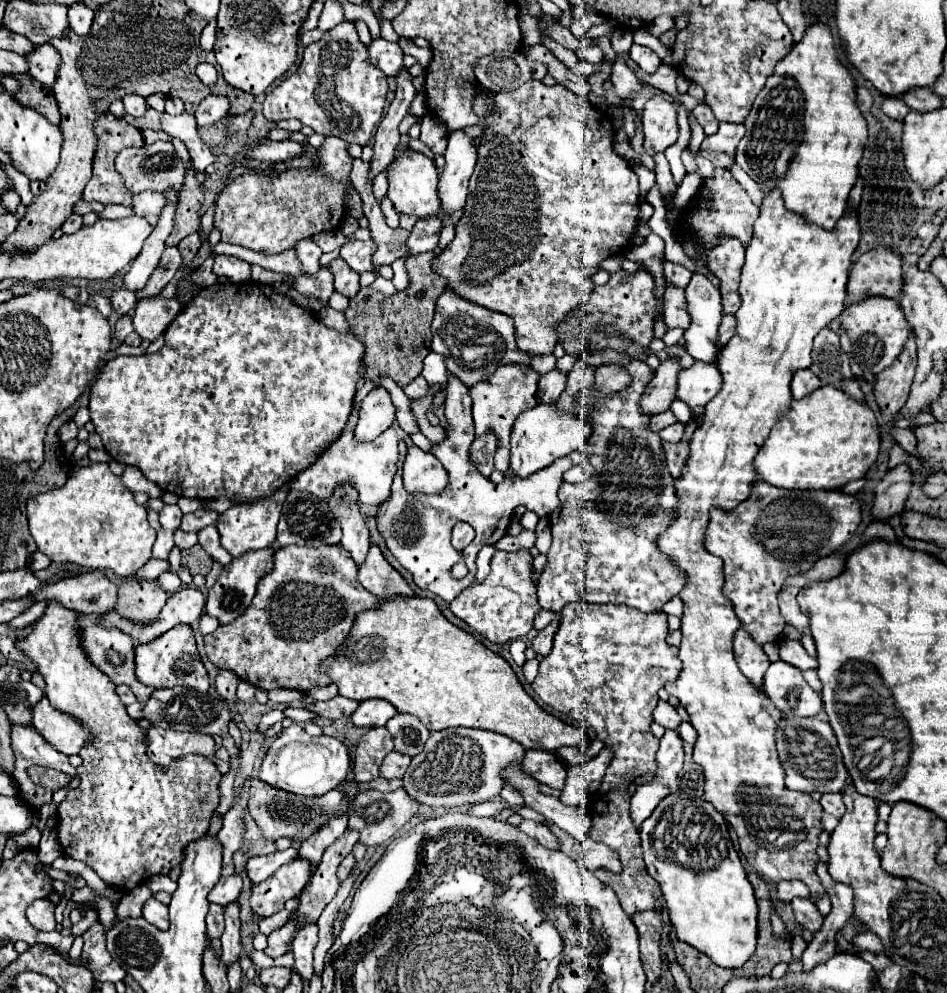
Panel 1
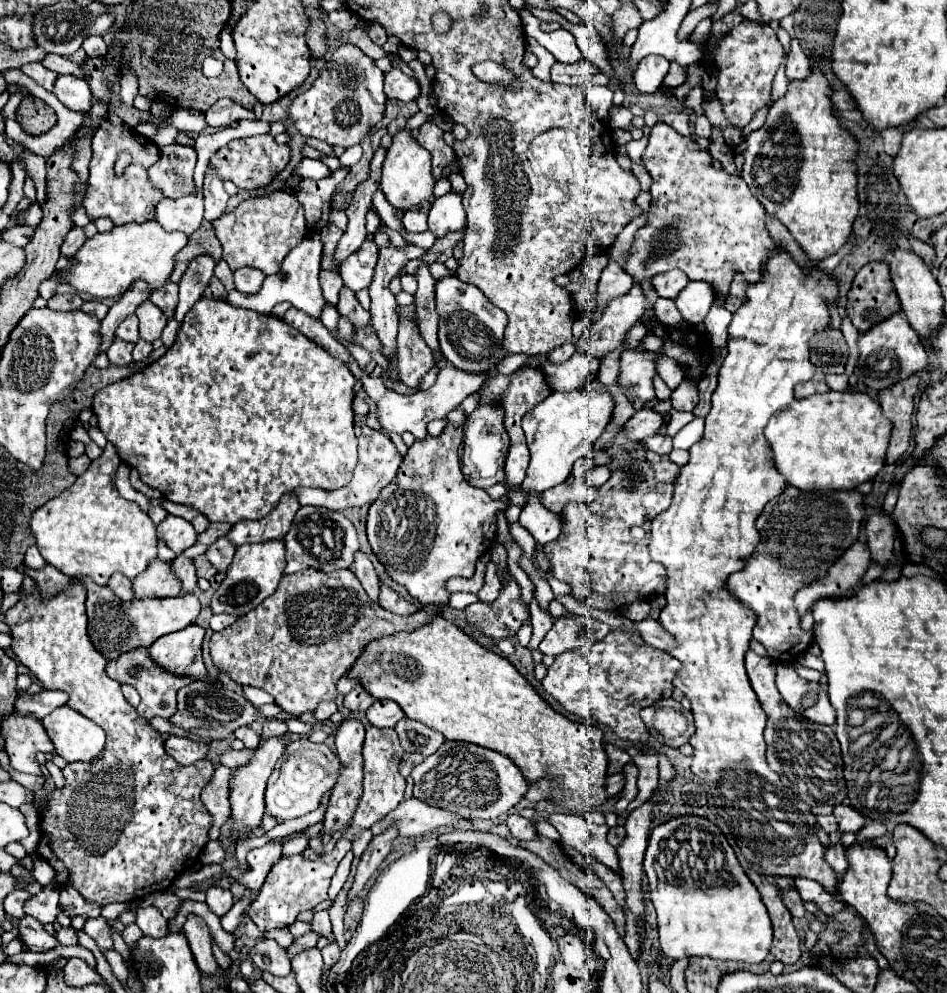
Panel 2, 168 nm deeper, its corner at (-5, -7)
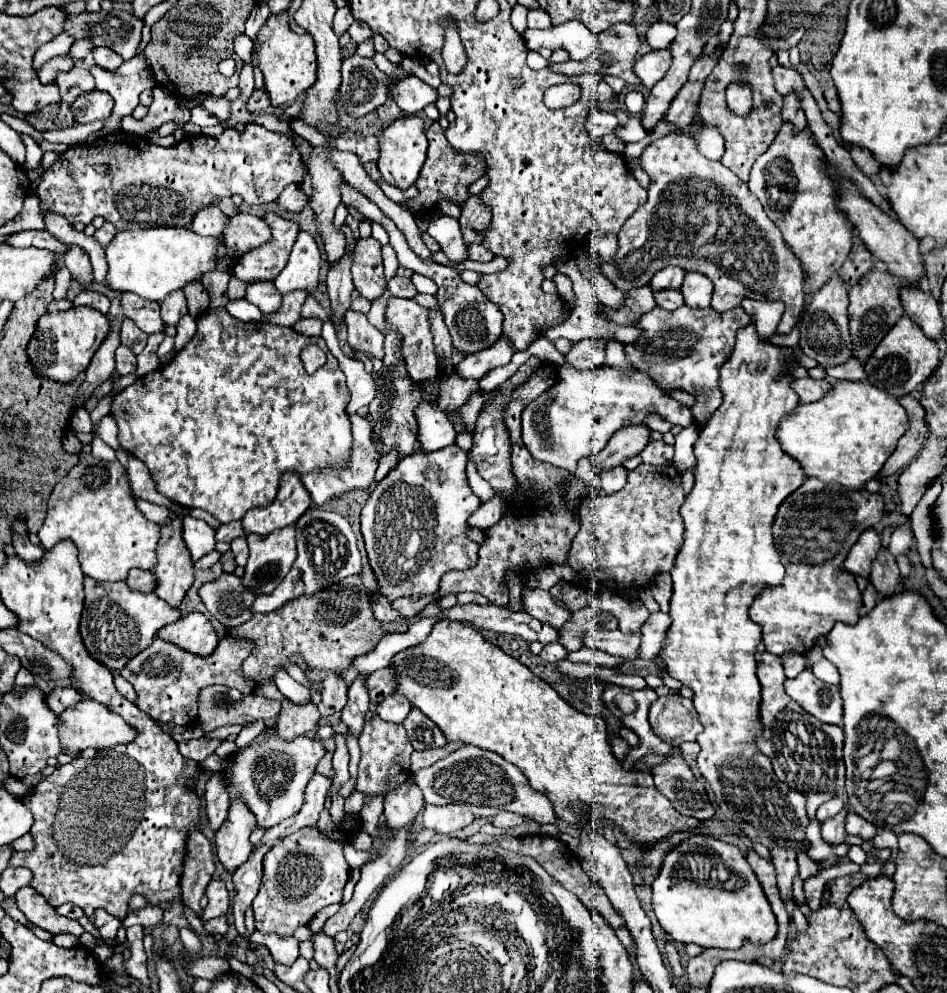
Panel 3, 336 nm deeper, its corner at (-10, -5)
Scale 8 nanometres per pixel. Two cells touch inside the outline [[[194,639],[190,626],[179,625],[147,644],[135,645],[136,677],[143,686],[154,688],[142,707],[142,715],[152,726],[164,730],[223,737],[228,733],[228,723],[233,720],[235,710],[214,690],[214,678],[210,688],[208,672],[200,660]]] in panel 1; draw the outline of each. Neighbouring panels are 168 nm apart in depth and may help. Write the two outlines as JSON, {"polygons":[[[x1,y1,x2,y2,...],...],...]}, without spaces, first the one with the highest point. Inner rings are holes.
{"polygons":[[[179,625,147,644,137,643,135,645,135,673,138,681,142,682,143,686,154,689,184,686,197,690,200,694,208,693,210,688,208,672,200,660,194,639,190,626]],[[214,678,212,688,206,694,200,694,197,690,191,690,184,686,173,688,154,689,151,697,142,707,143,718,148,720,152,726,164,730,175,730,177,732,198,732,214,736,224,736,228,733,228,723,233,720,233,706,218,696,214,690]]]}

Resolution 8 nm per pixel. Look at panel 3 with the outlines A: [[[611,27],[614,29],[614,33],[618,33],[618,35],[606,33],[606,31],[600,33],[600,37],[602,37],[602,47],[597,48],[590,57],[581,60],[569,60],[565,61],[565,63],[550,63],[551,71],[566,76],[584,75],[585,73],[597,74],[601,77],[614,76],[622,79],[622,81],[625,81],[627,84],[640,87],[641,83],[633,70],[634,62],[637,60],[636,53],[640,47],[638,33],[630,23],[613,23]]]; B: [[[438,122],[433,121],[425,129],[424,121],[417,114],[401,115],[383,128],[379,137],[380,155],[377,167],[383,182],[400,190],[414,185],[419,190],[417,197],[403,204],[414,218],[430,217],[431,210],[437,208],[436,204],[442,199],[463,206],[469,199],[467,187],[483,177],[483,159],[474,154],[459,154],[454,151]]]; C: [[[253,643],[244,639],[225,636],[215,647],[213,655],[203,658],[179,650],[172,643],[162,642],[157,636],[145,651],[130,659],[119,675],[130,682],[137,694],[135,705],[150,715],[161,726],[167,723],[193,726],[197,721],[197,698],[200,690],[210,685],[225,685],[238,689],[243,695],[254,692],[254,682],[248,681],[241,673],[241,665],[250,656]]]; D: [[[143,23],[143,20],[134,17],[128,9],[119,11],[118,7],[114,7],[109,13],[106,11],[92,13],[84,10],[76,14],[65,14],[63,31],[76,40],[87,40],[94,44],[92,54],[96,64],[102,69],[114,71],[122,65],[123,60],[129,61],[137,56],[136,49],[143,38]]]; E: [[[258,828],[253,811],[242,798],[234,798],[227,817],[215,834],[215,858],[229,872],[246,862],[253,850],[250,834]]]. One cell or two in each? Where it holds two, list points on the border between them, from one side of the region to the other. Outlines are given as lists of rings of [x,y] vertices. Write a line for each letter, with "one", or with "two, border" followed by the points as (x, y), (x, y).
A: one
B: two, border (426, 129), (424, 131), (428, 144), (426, 157), (415, 184)
C: one
D: two, border (95, 47), (105, 46), (111, 48), (123, 59)
E: one

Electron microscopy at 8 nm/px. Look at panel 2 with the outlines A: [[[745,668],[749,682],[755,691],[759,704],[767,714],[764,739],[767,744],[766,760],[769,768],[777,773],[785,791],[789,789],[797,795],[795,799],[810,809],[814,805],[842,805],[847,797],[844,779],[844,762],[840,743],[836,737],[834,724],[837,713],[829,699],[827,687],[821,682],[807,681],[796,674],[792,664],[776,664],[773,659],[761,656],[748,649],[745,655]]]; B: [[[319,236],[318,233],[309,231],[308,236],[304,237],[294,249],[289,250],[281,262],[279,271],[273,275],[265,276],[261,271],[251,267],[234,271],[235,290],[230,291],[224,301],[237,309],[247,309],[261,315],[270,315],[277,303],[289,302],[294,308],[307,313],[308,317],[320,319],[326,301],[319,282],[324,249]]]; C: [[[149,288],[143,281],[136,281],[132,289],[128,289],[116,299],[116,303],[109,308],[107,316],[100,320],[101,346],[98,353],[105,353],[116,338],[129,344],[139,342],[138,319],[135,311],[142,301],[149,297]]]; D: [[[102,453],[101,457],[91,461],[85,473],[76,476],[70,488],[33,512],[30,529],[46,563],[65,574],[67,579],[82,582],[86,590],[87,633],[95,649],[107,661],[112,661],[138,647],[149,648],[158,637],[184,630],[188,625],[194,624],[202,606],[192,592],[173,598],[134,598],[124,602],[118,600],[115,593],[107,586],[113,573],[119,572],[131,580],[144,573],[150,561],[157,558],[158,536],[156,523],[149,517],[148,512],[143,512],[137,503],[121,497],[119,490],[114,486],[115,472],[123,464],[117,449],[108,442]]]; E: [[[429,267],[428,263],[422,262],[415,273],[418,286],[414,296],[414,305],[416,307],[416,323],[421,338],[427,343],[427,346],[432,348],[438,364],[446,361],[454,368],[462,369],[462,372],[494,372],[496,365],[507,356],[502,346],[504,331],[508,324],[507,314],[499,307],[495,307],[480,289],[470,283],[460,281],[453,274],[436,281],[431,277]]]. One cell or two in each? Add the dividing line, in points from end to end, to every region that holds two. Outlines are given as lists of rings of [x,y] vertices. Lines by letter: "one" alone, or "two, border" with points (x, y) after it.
A: two, border (776, 664), (775, 685), (780, 697), (803, 717), (833, 726)
B: two, border (265, 276), (261, 281), (260, 288), (256, 292), (246, 293), (235, 290)
C: two, border (134, 314), (129, 314), (118, 325), (115, 329), (116, 337)
D: two, border (80, 580), (84, 577), (90, 577), (99, 585), (106, 585)
E: two, border (435, 280), (437, 343), (443, 360)

